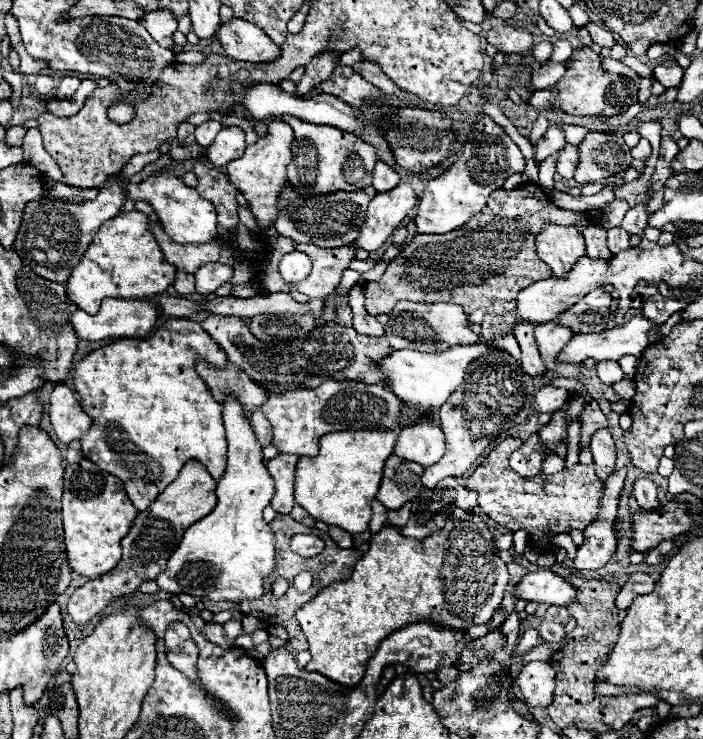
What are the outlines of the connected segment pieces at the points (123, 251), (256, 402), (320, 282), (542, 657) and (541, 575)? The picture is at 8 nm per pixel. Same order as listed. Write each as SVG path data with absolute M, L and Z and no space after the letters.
M130 211L108 219L96 231L94 241L66 281L66 295L78 309L96 313L106 297L142 299L164 293L174 283L174 275L176 267L164 259L156 239L148 233L148 217L140 211Z
M198 361L196 371L202 375L206 385L210 387L214 399L222 405L228 395L234 395L238 403L244 407L244 415L248 417L256 407L262 407L268 399L266 391L254 383L244 371L228 363L224 369L210 369L204 361Z
M296 243L296 249L304 251L312 259L312 271L304 281L292 285L296 285L296 289L308 295L310 299L328 297L338 287L342 273L348 269L350 261L356 259L352 247L336 247L328 251L312 247L308 243Z
M540 643L540 645L536 645L532 651L528 651L526 655L524 655L524 661L528 663L528 661L548 661L550 659L550 655L554 653L554 649L550 647L550 645L546 645L546 643Z
M548 569L526 573L522 581L514 587L512 593L516 599L548 603L548 605L566 605L576 599L576 589L562 577L554 575Z

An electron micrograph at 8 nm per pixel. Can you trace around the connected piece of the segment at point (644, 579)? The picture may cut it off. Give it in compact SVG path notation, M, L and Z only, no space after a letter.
M632 573L628 577L628 581L622 585L622 589L620 589L618 597L616 597L616 607L620 611L626 611L632 605L634 597L646 595L652 589L654 589L654 579L650 575L646 575L646 573Z

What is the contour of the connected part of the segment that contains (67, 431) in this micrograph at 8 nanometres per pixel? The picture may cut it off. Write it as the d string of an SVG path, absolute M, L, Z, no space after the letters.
M56 385L50 393L50 421L62 443L80 439L92 427L92 419L82 411L76 393L68 385Z

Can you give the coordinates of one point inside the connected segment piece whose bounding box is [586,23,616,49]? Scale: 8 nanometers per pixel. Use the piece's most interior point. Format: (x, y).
(604, 38)

